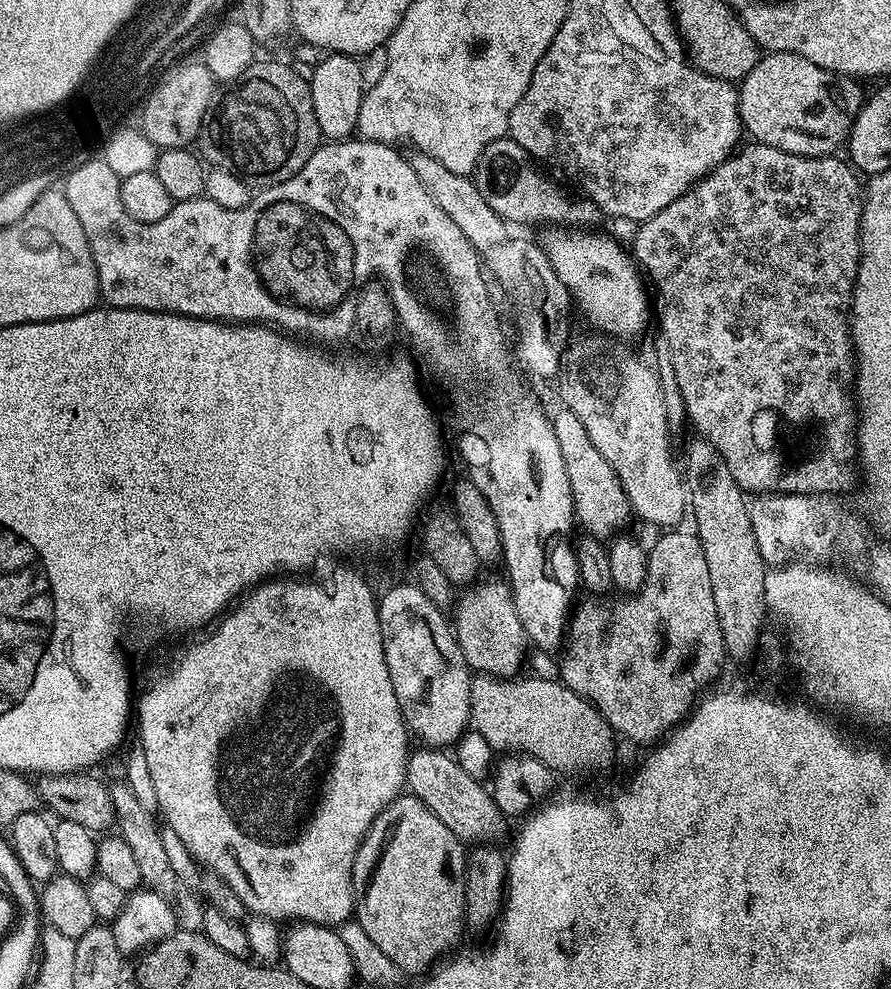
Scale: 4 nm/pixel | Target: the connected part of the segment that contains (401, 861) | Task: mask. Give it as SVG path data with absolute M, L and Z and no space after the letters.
M401 794L394 802L390 802L390 806L380 811L364 835L352 867L354 920L361 924L367 937L394 962L401 973L427 973L437 961L447 957L461 943L460 931L466 928L465 859L465 845L456 839L446 822L438 819L418 797L411 794Z

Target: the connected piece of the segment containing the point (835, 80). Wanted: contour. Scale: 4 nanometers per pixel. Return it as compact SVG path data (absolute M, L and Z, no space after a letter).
M769 52L761 55L750 74L744 76L738 86L739 114L743 129L750 132L757 143L786 150L786 154L799 156L830 156L848 139L848 132L864 105L866 92L859 88L851 76L838 76L835 72L814 66L810 58L802 58L789 52Z

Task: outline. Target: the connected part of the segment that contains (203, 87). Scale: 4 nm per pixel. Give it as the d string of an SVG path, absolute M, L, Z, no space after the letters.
M196 62L196 64L184 64L181 68L174 69L155 88L156 85L147 93L146 99L142 104L142 109L144 108L144 124L142 123L142 130L146 134L146 138L150 142L154 142L157 149L160 150L166 148L186 148L195 145L206 121L209 119L210 109L213 107L212 95L215 94L216 88L218 88L218 81L213 78L210 70L203 62Z

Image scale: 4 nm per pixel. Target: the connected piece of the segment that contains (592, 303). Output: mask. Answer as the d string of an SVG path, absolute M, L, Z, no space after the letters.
M568 226L553 227L545 231L548 233L545 234L544 240L542 239L544 253L548 255L548 261L552 264L556 276L568 288L575 307L580 307L581 314L594 327L600 328L596 330L613 338L632 336L647 326L648 316L650 320L650 292L646 287L645 277L625 245L623 248L618 241L611 240L610 237L596 231L600 230L573 230Z

